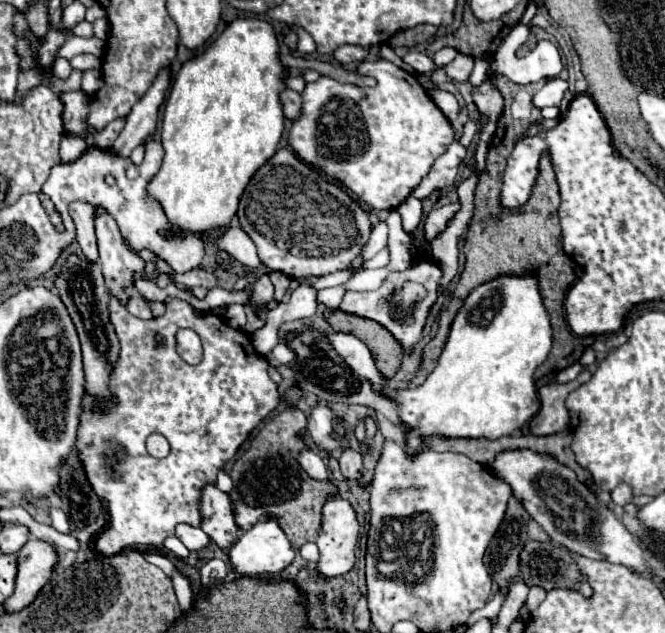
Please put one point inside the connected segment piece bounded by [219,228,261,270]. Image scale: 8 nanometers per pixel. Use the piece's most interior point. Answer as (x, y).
(235, 241)

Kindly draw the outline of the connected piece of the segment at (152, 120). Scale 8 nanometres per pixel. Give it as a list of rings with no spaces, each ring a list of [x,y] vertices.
[[[167,66],[157,74],[153,86],[145,92],[145,96],[129,112],[127,124],[111,148],[113,152],[127,158],[135,146],[143,144],[143,140],[155,132],[159,106],[163,104],[165,92],[169,88],[169,78],[171,78],[171,68]]]

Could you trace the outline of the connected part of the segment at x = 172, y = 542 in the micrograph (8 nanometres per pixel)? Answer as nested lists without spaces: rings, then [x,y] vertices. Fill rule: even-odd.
[[[175,536],[165,538],[163,546],[165,546],[169,552],[173,552],[175,556],[179,556],[179,558],[187,558],[187,556],[189,556],[189,550],[187,550],[187,548],[183,546],[183,542],[181,542],[179,538],[175,538]]]

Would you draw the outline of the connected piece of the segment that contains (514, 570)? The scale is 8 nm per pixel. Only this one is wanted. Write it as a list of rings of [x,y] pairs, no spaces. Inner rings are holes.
[[[511,496],[505,512],[505,520],[501,522],[495,538],[489,544],[485,554],[485,566],[495,580],[495,584],[507,594],[509,582],[519,576],[519,554],[527,540],[527,522],[529,512],[521,506],[521,502]]]

